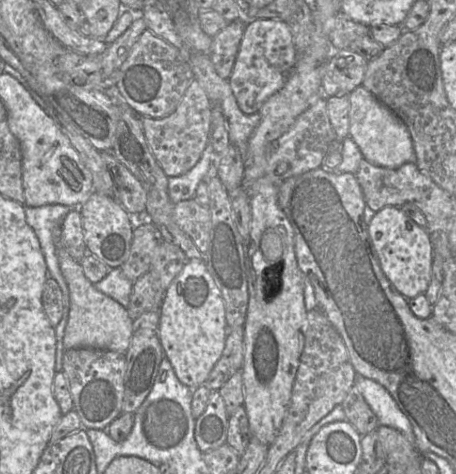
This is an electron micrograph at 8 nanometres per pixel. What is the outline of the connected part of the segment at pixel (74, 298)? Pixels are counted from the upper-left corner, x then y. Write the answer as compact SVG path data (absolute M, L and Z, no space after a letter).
M59 242L56 246L56 256L70 297L68 321L63 337L64 350L92 348L125 354L133 336L133 320L126 308L97 290L85 277L80 263L67 253Z

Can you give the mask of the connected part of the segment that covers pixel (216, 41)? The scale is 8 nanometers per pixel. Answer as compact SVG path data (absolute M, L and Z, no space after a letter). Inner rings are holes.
M235 20L212 38L209 56L217 74L223 79L229 79L231 75L245 26L245 22Z

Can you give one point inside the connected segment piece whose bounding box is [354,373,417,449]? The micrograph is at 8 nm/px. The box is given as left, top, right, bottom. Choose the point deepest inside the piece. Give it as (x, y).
(383, 405)

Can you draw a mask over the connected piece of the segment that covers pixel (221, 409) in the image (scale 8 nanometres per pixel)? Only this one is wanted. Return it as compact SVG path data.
M212 392L205 411L195 422L194 438L204 453L226 444L229 415L219 392Z

